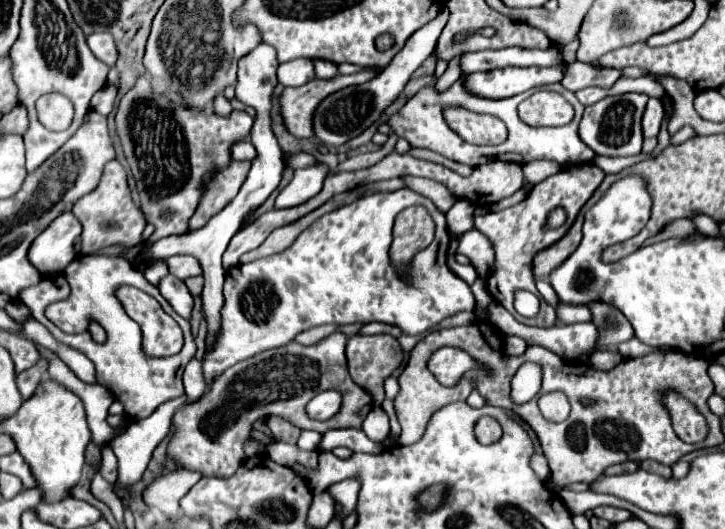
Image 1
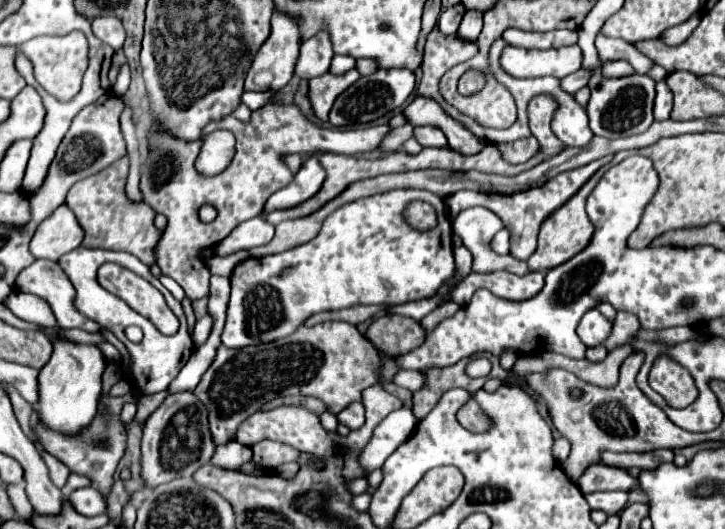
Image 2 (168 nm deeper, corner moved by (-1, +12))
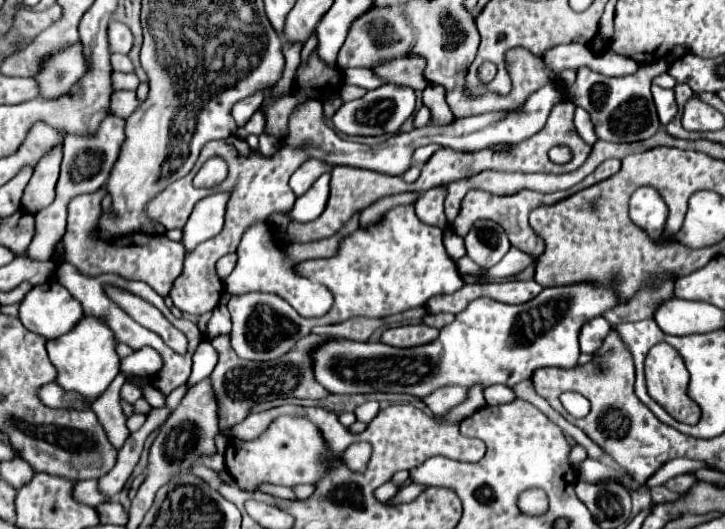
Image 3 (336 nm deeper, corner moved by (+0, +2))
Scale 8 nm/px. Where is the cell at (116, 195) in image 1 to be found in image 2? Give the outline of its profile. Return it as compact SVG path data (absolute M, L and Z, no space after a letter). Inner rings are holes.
M123 156L105 170L77 182L67 192L65 204L77 216L79 226L85 230L83 246L85 248L103 248L103 250L123 250L135 254L147 266L153 266L157 256L157 240L161 240L161 230L155 228L157 212L149 204L135 204L125 196L125 182L129 174L129 158Z

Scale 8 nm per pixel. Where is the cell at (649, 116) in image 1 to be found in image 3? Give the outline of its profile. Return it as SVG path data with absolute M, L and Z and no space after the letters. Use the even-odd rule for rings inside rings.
M652 86L652 96L654 96L654 104L656 104L656 110L658 110L660 124L666 126L676 116L676 112L678 112L676 100L674 100L674 92L666 90L666 88Z

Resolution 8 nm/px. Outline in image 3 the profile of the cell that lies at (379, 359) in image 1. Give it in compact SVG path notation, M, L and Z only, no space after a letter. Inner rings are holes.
M406 324L398 328L390 328L382 334L380 342L394 348L414 348L422 344L430 344L438 338L438 330L426 324Z

